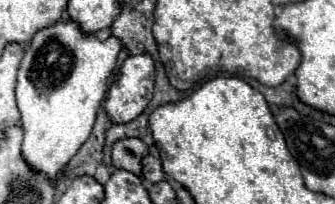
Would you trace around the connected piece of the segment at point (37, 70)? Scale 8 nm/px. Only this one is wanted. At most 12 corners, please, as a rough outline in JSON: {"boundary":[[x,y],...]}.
{"boundary":[[72,19],[26,45],[22,155],[56,179],[88,139],[120,49]]}

